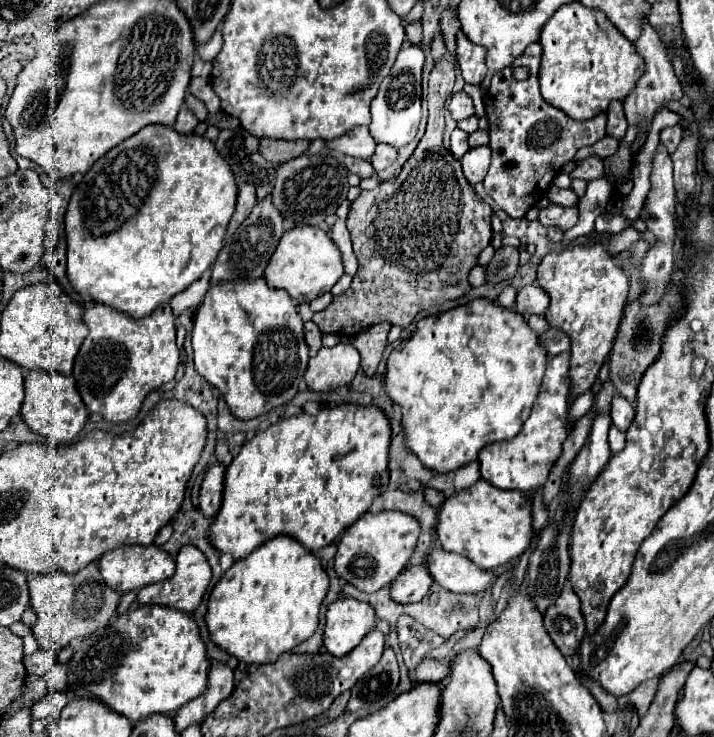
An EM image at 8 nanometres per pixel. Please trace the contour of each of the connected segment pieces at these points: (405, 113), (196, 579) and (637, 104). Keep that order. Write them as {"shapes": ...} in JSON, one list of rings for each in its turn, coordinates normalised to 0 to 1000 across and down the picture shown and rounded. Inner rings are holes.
{"shapes":[[[[567,62],[562,65],[548,100],[534,111],[531,128],[522,133],[520,141],[520,185],[525,193],[545,195],[550,201],[562,201],[573,195],[587,174],[590,163],[590,95],[592,95],[595,73],[587,62]]],[[[262,738],[251,752],[248,752],[248,771],[245,771],[245,779],[237,784],[237,787],[231,787],[231,790],[225,790],[225,792],[211,792],[211,795],[203,795],[203,798],[197,798],[195,803],[192,803],[192,820],[195,822],[234,822],[234,825],[248,825],[248,828],[254,828],[254,830],[262,830],[262,833],[268,833],[276,822],[279,822],[279,817],[282,817],[282,811],[284,811],[284,806],[287,806],[287,801],[290,801],[290,795],[293,795],[293,790],[296,790],[296,771],[293,771],[293,765],[290,765],[290,760],[287,760],[287,754],[284,754],[284,749],[279,746],[279,744],[273,744],[273,741],[268,741],[268,738]]],[[[906,30],[901,33],[898,49],[887,57],[887,62],[895,71],[895,76],[901,76],[901,81],[903,81],[903,98],[892,109],[889,119],[881,125],[881,130],[875,133],[873,141],[875,141],[875,157],[878,157],[881,168],[892,168],[895,179],[901,179],[903,174],[912,174],[915,155],[929,144],[929,138],[954,136],[957,125],[954,125],[954,109],[943,98],[943,87],[934,76],[934,68],[931,68],[926,52],[920,49],[920,43],[915,41],[912,33],[906,33]]]]}

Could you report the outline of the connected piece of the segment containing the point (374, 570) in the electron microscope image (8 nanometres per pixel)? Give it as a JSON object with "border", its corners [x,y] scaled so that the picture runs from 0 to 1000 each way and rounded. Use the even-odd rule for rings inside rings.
{"border":[[[534,692],[528,697],[511,695],[494,714],[489,714],[469,752],[469,776],[483,790],[508,803],[528,803],[542,798],[570,768],[587,727],[587,711],[576,700],[556,692]]]}

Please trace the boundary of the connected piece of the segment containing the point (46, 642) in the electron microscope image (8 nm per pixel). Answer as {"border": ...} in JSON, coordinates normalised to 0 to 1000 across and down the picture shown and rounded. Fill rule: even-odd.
{"border":[[[125,765],[122,771],[116,771],[108,779],[71,776],[66,782],[43,782],[43,787],[41,787],[41,806],[43,806],[43,828],[52,833],[52,844],[43,852],[46,863],[52,866],[57,882],[69,882],[69,885],[77,885],[77,887],[83,887],[99,868],[125,863],[133,855],[147,852],[155,844],[155,839],[161,836],[161,828],[164,828],[164,820],[167,820],[164,803],[158,803],[147,792],[147,787],[141,787],[136,765]]]}

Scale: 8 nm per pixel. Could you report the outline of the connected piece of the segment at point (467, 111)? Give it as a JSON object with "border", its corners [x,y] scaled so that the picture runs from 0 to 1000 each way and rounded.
{"border":[[[651,125],[634,128],[634,133],[632,133],[632,138],[629,138],[629,152],[632,152],[632,160],[634,160],[637,166],[643,166],[643,163],[648,163],[648,160],[657,160],[657,157],[665,155],[665,149],[662,149],[662,136],[660,136]]]}

